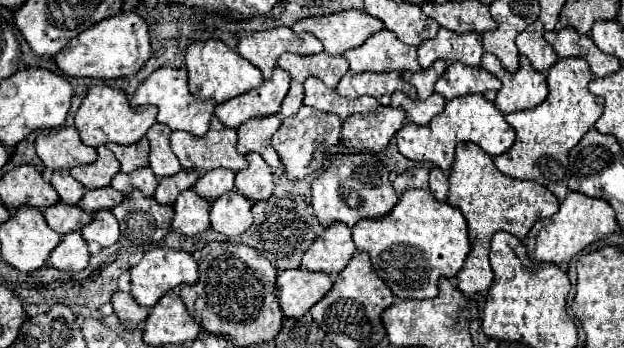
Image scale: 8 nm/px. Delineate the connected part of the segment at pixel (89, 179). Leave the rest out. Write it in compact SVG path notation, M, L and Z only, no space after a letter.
M97 147L97 153L99 153L99 157L95 163L71 169L71 175L87 189L107 187L111 183L113 175L119 173L119 163L115 161L115 155L111 155L111 151L107 147Z

